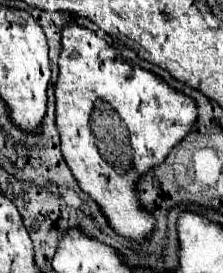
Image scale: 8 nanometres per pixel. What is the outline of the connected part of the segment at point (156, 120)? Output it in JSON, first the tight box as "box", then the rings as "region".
{"box":[56,24,198,240],"region":[[[68,24],[62,30],[62,52],[58,60],[60,76],[56,82],[56,126],[62,138],[62,156],[82,192],[98,204],[108,226],[116,234],[130,240],[148,240],[156,228],[156,220],[142,206],[136,186],[152,168],[160,166],[170,148],[190,132],[198,116],[196,102],[170,88],[156,74],[130,66],[120,58],[102,62],[104,48],[108,48],[108,44],[88,28]]]}

